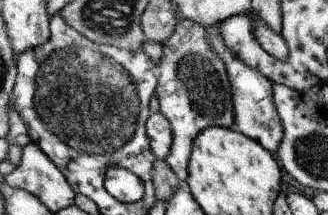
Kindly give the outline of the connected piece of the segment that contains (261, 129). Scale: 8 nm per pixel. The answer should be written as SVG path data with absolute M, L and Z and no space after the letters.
M218 24L206 27L207 39L210 40L212 52L223 61L231 88L234 90L234 105L236 125L239 133L255 140L263 145L267 151L275 154L279 150L280 142L283 141L283 123L279 111L275 107L273 98L273 83L256 68L252 68L242 61L235 51L225 42L219 30Z

